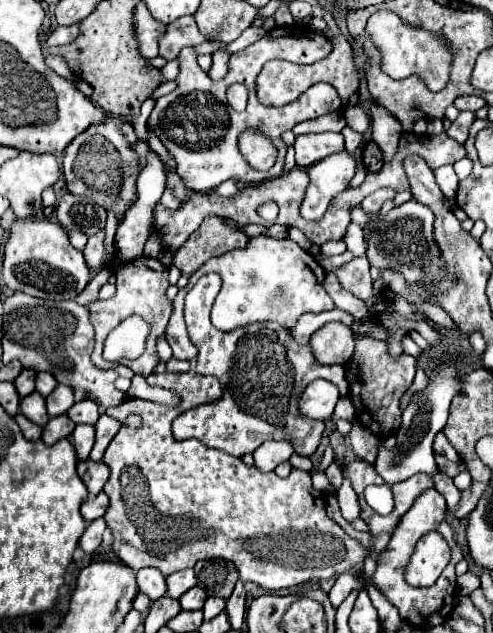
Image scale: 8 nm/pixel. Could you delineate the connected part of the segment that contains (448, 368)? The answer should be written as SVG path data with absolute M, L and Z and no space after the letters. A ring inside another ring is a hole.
M453 353L443 355L437 361L437 367L427 373L427 377L429 377L429 385L425 389L413 393L413 397L409 399L409 405L403 411L403 423L401 423L401 429L397 431L397 445L395 445L395 449L393 451L379 449L379 455L377 455L377 461L375 461L375 469L385 479L385 483L381 486L368 486L364 491L367 504L380 515L387 515L393 510L392 485L397 483L397 481L407 479L407 477L413 477L417 473L427 473L427 475L433 477L435 489L445 497L447 509L451 513L455 513L457 507L459 507L459 499L461 499L459 489L453 485L451 477L445 475L437 467L437 463L433 459L433 439L435 439L435 435L439 431L443 431L443 425L447 425L451 399L455 395L459 395L459 391L463 391L463 383L465 383L461 379L461 371L457 367L457 357ZM389 459L395 459L395 463L389 461Z

